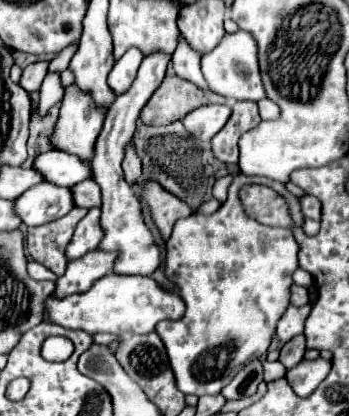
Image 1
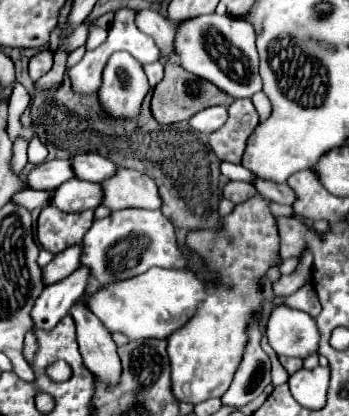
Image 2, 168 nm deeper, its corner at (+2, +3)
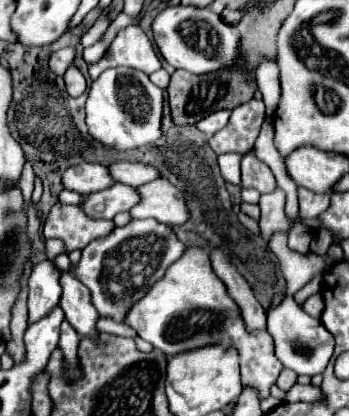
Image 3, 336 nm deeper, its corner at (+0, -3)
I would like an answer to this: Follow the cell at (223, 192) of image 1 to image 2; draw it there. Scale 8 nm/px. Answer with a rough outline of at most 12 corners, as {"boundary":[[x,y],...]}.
{"boundary":[[228,182],[224,198],[240,204],[256,194],[252,184]]}

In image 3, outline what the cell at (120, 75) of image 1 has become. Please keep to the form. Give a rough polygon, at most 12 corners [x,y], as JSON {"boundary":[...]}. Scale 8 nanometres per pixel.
{"boundary":[[110,68],[86,100],[88,134],[132,150],[162,136],[164,90]]}

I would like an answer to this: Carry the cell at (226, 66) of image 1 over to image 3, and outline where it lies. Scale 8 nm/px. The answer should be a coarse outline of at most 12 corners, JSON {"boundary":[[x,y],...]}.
{"boundary":[[166,6],[152,22],[168,64],[216,72],[240,34],[210,8]]}

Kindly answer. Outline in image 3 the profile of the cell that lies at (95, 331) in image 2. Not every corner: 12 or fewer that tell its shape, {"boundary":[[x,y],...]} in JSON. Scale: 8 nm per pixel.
{"boundary":[[60,274],[60,308],[80,336],[96,336],[90,290]]}

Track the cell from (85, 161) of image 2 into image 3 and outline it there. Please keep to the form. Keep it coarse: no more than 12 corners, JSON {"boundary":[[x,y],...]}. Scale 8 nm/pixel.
{"boundary":[[116,162],[116,182],[138,188],[160,178],[158,168],[144,162]]}

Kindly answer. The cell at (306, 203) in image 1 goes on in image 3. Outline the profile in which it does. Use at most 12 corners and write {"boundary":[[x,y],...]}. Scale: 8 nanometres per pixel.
{"boundary":[[252,152],[242,158],[242,186],[268,194],[276,188],[272,170]]}

